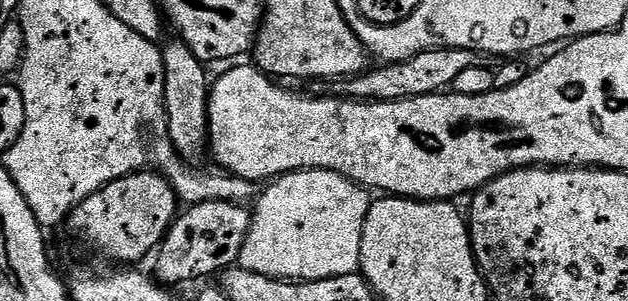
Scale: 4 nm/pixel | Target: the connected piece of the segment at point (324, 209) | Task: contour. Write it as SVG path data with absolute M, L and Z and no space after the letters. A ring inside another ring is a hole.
M301 169L276 178L262 189L257 206L251 209L253 222L243 243L240 268L286 281L318 281L360 270L363 227L371 204L370 194L362 186L335 171Z

